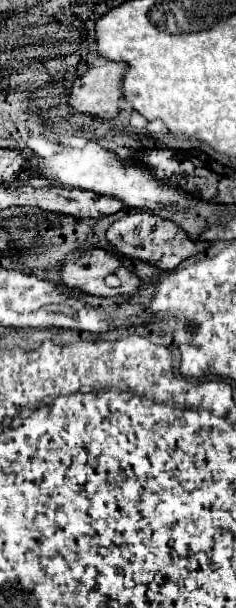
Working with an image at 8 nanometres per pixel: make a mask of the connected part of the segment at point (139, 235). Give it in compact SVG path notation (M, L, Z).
M137 212L137 214L127 214L127 216L119 218L107 230L107 240L115 246L115 250L119 254L129 256L129 258L139 258L161 270L173 270L183 260L187 260L189 256L195 256L201 250L201 246L197 242L189 240L189 236L175 222L165 220L151 212Z

